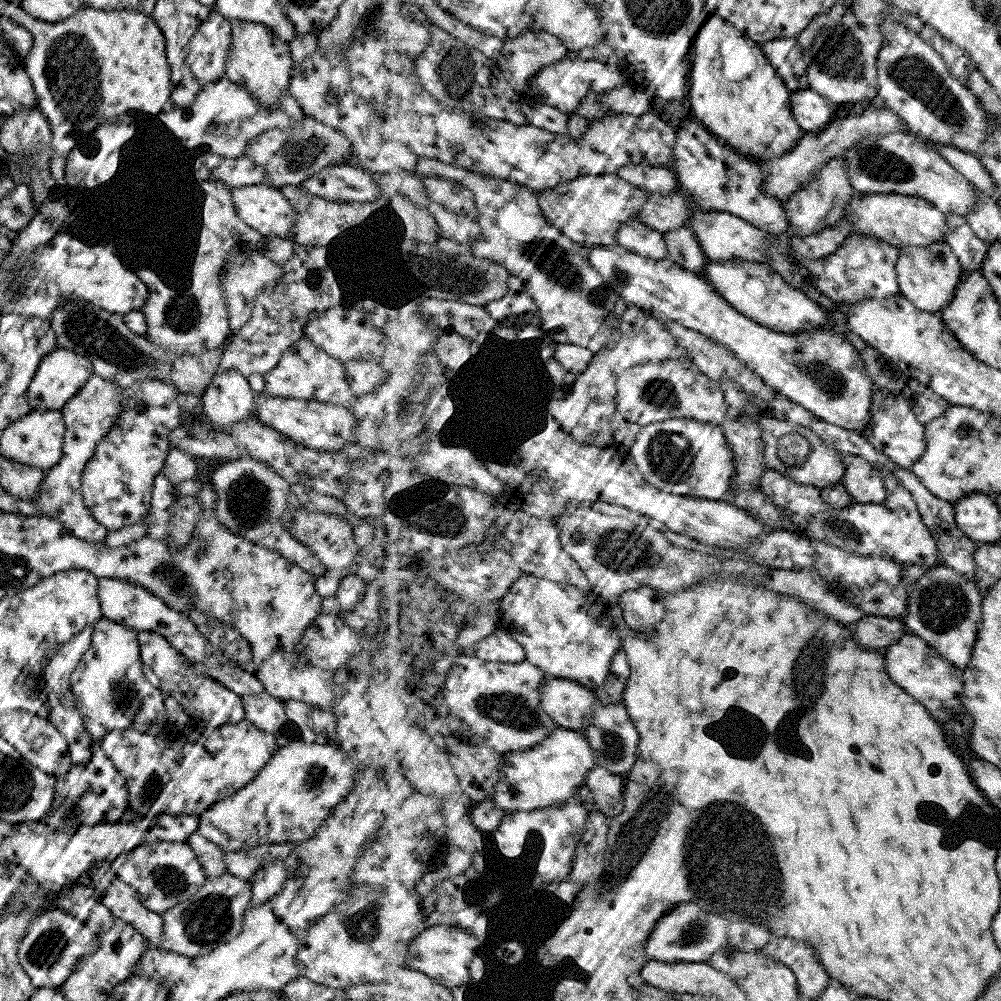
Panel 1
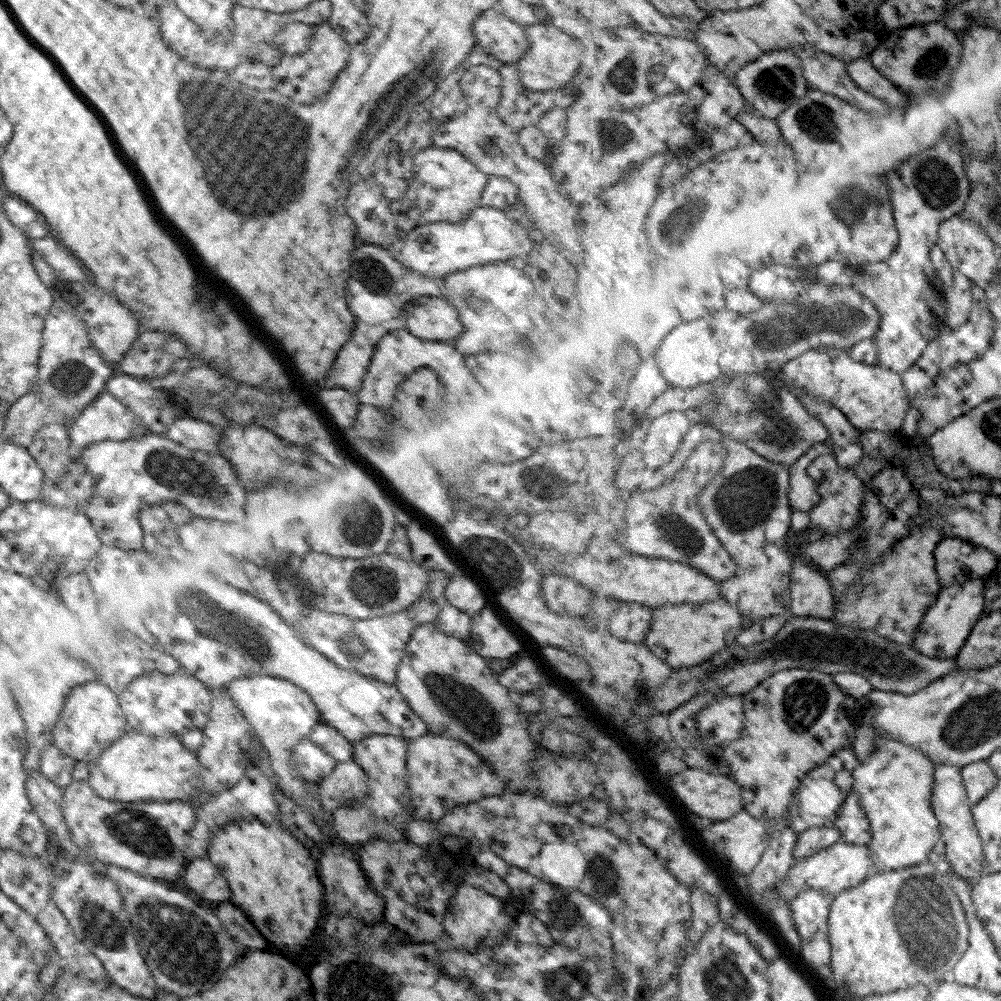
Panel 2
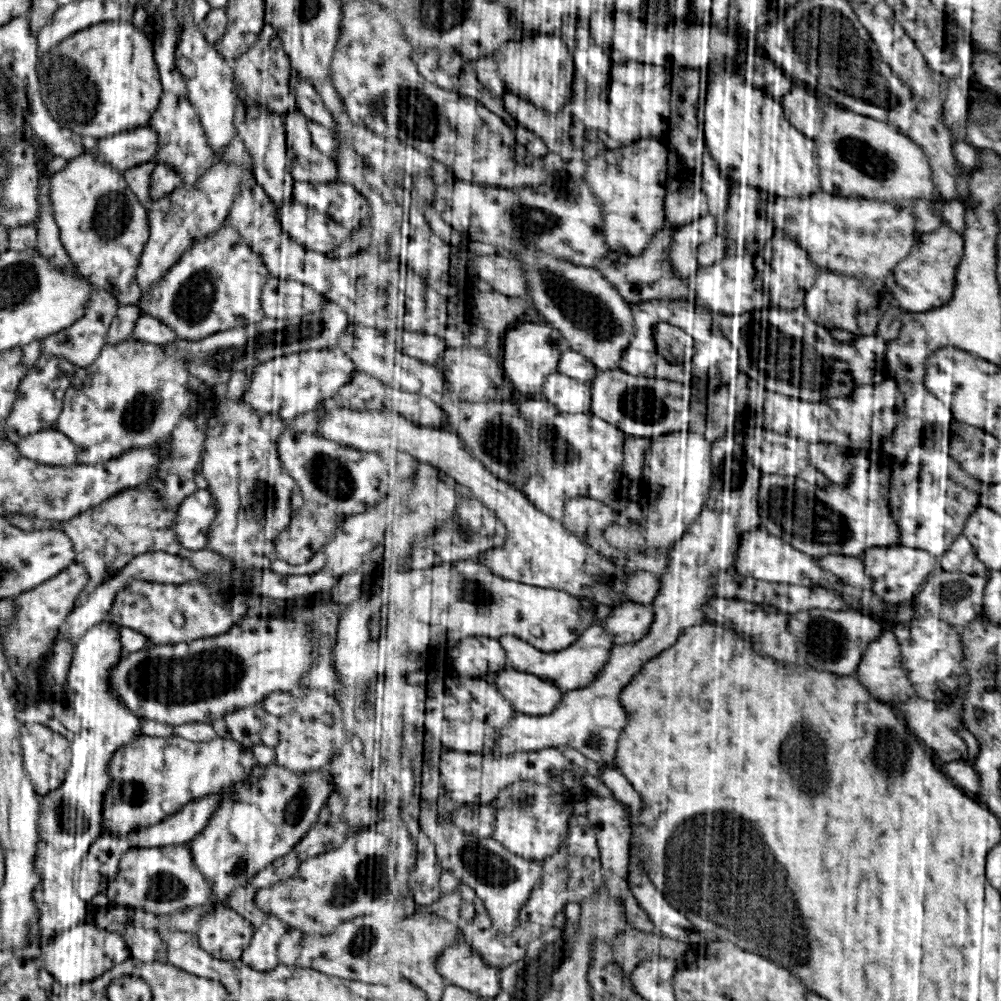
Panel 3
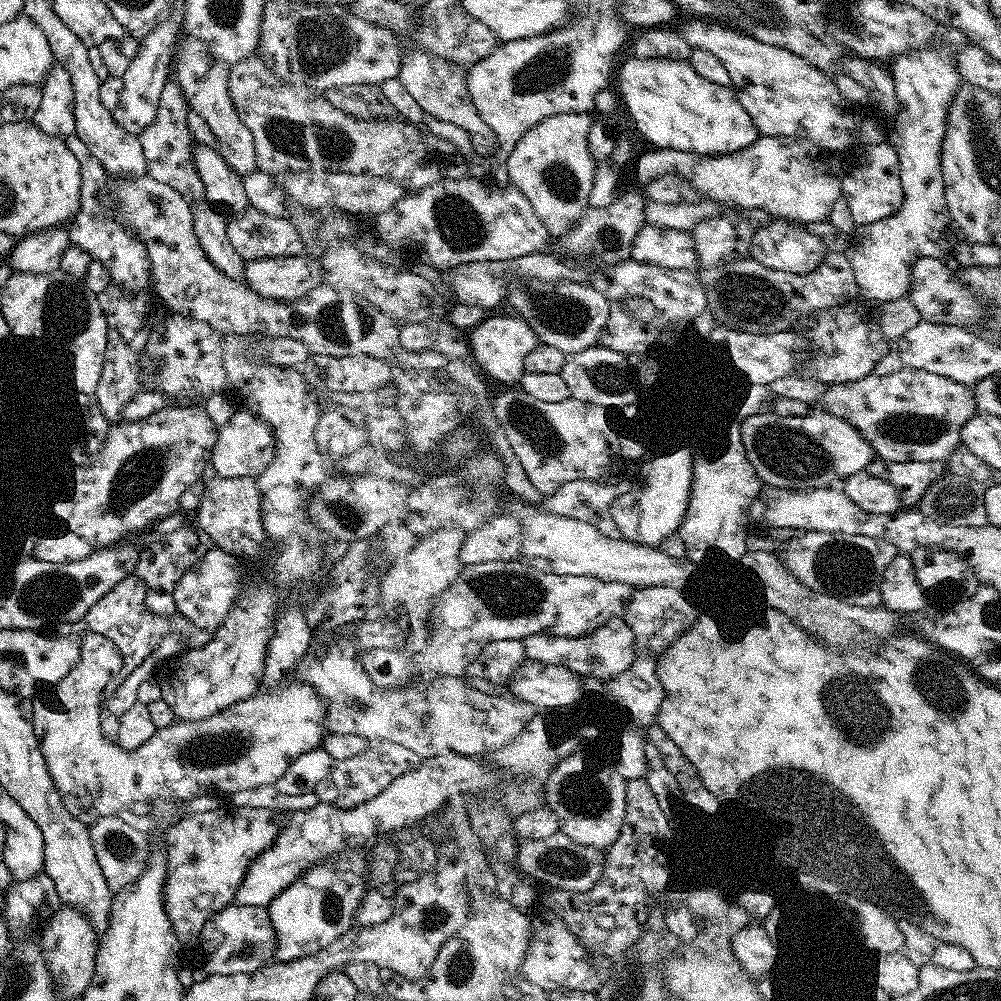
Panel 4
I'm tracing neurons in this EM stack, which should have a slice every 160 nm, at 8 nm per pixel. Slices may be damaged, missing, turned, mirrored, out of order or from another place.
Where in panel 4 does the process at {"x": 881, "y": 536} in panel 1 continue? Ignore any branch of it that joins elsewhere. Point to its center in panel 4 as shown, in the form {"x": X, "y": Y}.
{"x": 807, "y": 452}

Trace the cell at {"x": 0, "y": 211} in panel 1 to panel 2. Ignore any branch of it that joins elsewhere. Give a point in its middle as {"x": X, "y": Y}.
{"x": 979, "y": 777}

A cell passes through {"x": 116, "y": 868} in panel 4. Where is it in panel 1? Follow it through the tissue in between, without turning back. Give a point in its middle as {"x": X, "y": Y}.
{"x": 37, "y": 741}

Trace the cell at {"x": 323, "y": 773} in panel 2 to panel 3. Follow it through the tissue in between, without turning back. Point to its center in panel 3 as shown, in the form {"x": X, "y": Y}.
{"x": 687, "y": 239}

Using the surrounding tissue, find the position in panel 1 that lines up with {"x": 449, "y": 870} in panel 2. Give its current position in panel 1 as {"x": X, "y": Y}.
{"x": 570, "y": 120}

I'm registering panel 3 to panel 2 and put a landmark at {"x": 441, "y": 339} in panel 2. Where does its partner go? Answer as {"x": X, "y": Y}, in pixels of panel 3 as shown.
{"x": 539, "y": 677}

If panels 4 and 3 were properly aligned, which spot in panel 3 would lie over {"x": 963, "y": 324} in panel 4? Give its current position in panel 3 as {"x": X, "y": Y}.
{"x": 990, "y": 426}

